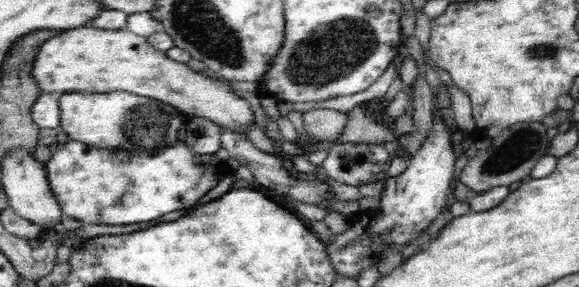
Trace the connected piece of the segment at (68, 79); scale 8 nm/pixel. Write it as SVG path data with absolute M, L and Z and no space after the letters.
M89 25L75 29L65 30L65 33L47 39L39 55L35 55L31 77L35 80L40 93L59 93L61 96L73 92L109 92L126 91L143 97L158 99L163 103L175 105L175 109L187 117L201 117L219 126L225 126L236 134L247 133L247 125L253 121L251 105L245 99L231 93L225 85L225 80L215 81L209 76L191 70L187 63L177 61L165 55L164 51L157 51L147 43L145 37L137 35L125 28L97 28Z

